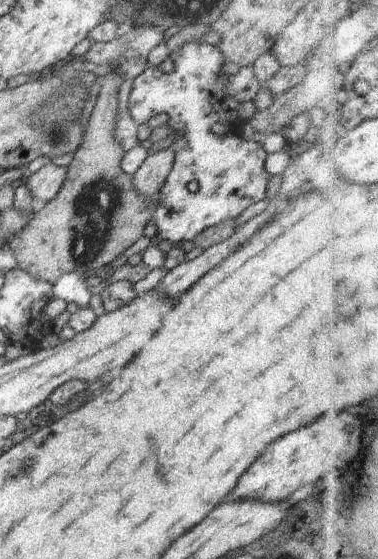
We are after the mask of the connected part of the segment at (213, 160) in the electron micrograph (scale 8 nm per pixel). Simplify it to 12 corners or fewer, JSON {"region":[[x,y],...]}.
{"region":[[207,42],[147,68],[128,102],[167,115],[173,165],[153,223],[176,245],[266,200],[268,153],[239,102],[207,107],[227,63]]}

